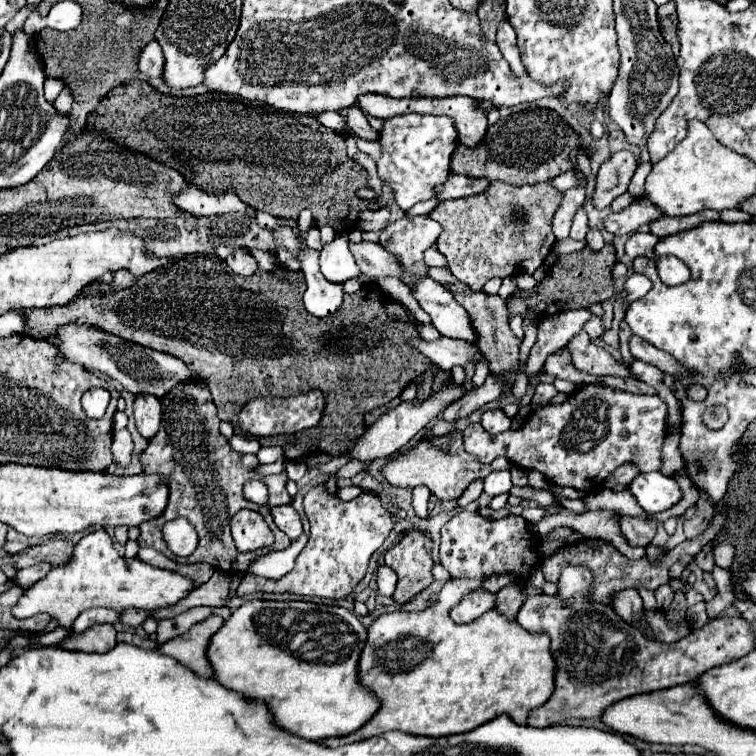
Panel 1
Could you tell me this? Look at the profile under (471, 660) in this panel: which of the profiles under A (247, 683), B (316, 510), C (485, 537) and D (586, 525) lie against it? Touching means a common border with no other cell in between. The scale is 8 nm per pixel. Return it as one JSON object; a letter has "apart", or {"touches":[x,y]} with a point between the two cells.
{"A":{"touches":[367,688]},"B":"apart","C":{"touches":[468,577]},"D":"apart"}

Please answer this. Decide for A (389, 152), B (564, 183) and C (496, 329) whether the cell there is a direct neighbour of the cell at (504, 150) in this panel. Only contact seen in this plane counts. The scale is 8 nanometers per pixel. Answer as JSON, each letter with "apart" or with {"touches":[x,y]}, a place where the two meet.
{"A":{"touches":[451,157]},"B":{"touches":[561,173]},"C":"apart"}

